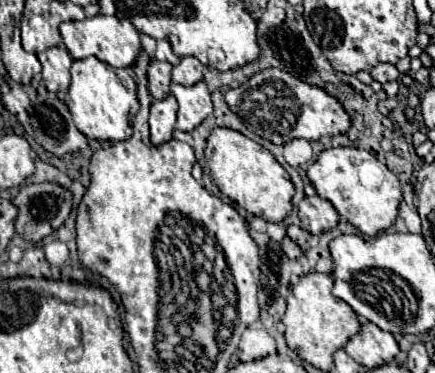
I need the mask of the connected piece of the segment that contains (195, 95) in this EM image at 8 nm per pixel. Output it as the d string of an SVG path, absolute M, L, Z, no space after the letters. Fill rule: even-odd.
M204 80L196 82L194 86L182 86L182 84L172 84L170 92L176 96L180 110L178 110L178 122L176 128L190 132L196 128L210 112L212 112L212 100L210 100L210 90Z

